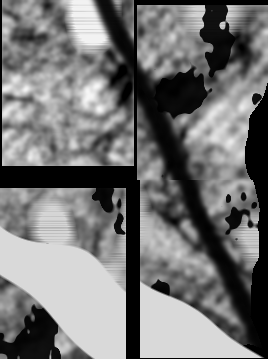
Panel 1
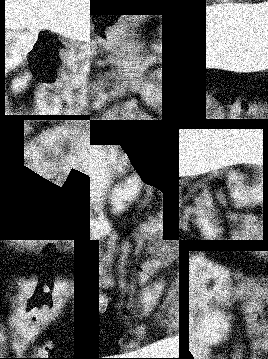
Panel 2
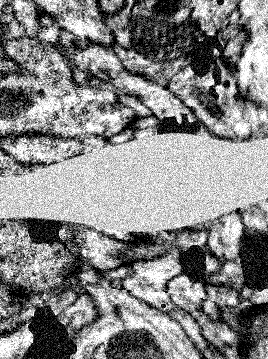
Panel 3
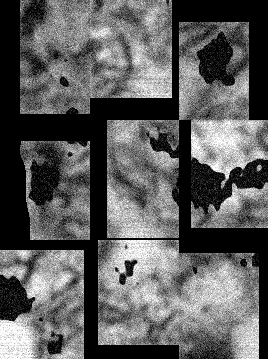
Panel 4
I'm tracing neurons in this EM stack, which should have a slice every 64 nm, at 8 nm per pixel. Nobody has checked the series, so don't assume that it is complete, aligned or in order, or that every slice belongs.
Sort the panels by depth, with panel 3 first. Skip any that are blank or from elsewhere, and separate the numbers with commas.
3, 1, 4, 2

